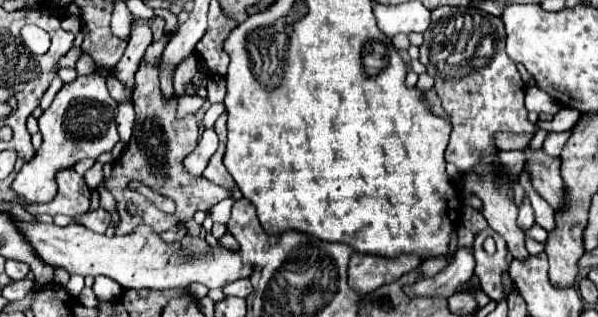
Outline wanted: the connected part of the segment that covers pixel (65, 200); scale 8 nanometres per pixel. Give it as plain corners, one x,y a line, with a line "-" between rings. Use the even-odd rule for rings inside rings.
65,169
57,173
57,195
53,201
49,203
31,203
31,205
23,205
25,211
29,211
31,215
39,215
39,213
49,213
49,215
77,215
77,213
85,213
89,209
91,203
91,191
85,185
83,177
77,175
73,169

